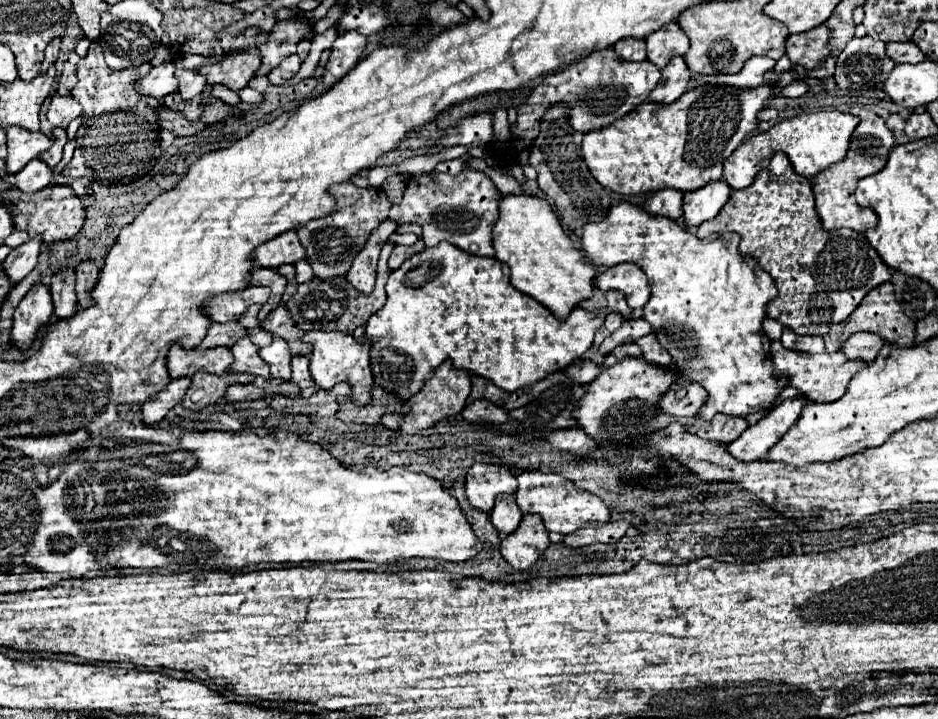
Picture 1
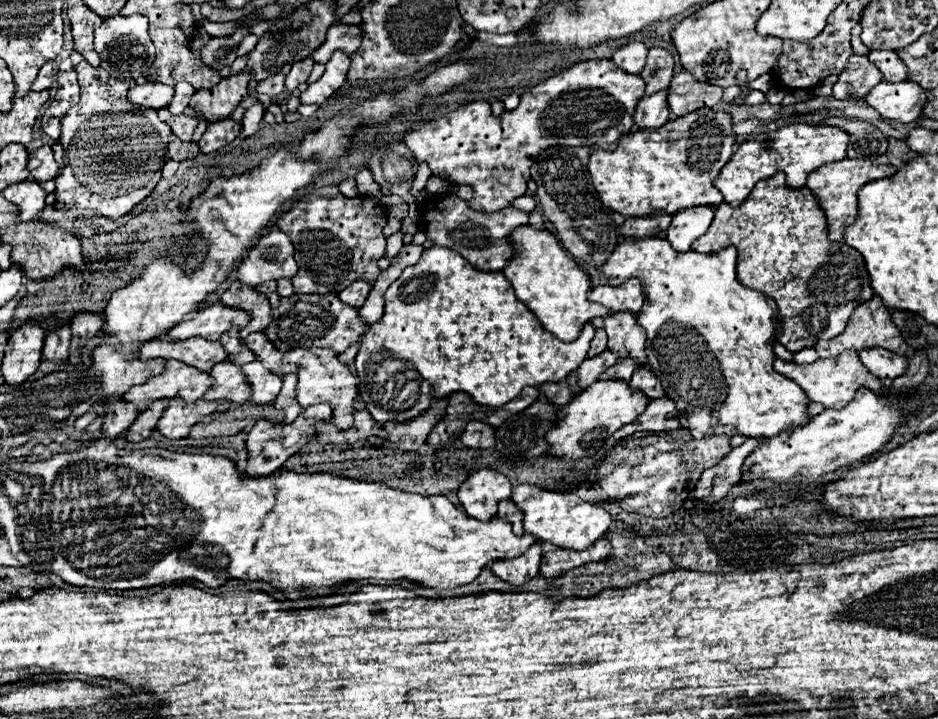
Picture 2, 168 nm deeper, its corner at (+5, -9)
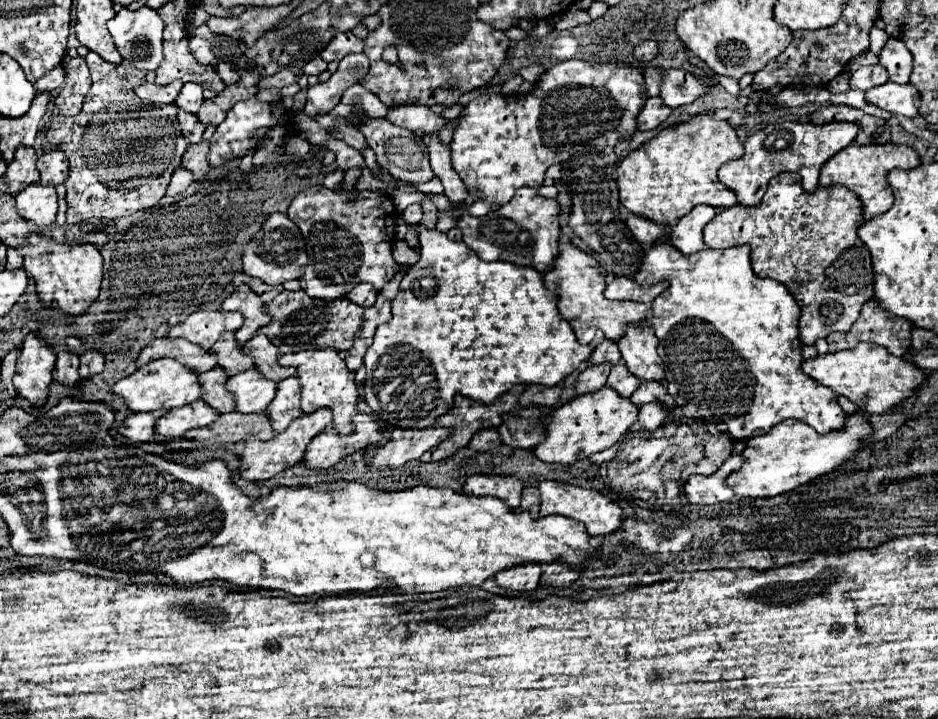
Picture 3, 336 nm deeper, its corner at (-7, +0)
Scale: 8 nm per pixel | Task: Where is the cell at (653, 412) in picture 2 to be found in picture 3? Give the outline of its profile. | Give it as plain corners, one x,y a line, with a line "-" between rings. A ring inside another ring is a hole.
652,404
652,406
642,406
640,408
640,414
638,414
638,420
636,424
630,428
630,432
640,432
640,434
652,434
660,424
662,420
666,418
668,414
664,414
664,410
660,410
660,406

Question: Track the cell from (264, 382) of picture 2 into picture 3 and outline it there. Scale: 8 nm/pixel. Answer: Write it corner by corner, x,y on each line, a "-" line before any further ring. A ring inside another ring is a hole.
246,370
244,374
228,378
226,390
234,394
236,412
254,414
268,408
268,402
272,402
276,394
276,382
266,382
266,378
260,378
260,374
256,374
256,370

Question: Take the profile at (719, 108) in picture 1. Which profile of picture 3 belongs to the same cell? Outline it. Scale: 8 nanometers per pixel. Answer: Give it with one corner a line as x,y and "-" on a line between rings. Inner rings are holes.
708,114
694,116
688,122
662,130
618,164
620,202
632,214
664,226
674,224
698,204
714,208
736,206
736,194
724,188
716,172
722,164
738,160
742,154
742,142
728,122
714,120

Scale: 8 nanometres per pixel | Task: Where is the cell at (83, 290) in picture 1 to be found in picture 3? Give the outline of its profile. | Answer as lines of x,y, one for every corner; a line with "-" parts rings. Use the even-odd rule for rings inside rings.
86,352
84,356
80,356
80,376
82,380
90,380
92,376
100,374
104,370
104,356
94,354
94,352

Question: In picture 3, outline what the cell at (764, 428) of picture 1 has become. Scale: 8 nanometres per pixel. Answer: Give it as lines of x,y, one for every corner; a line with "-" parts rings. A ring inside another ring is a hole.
730,456
714,474
710,476
690,476
684,484
684,494
690,504
718,504
732,496
732,490
724,486
724,478
742,466
742,456

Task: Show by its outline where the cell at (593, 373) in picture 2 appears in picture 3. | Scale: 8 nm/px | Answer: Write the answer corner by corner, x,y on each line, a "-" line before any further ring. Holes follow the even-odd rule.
604,364
582,370
576,380
576,394
582,396
582,394
590,394
604,388
608,374
610,374
610,366
604,366

